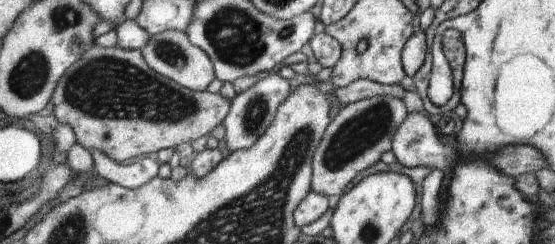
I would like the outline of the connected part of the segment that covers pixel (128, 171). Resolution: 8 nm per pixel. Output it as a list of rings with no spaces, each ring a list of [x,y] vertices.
[[[90,151],[94,162],[94,171],[108,181],[135,189],[158,176],[160,164],[149,156],[144,156],[131,164],[120,164],[100,151]]]

